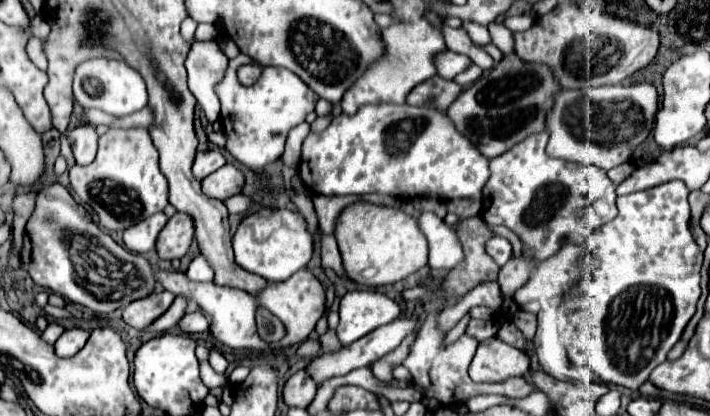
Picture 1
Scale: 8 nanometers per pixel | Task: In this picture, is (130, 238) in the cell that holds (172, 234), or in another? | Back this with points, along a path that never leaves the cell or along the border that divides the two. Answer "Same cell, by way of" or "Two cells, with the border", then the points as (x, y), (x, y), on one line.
Two cells, with the border (154, 253), (154, 250), (156, 249), (157, 237), (160, 236), (161, 229), (164, 229), (164, 226), (167, 224), (168, 218)

